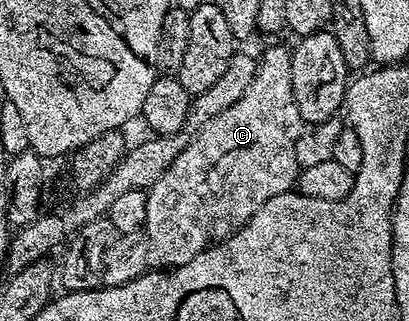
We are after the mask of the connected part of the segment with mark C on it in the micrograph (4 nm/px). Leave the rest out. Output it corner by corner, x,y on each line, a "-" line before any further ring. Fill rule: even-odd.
273,48
265,57
260,57
257,73
240,98
227,106
223,114
211,118
202,128
196,129
192,133
193,137
190,135
186,139
181,153
145,192
143,245
145,263
150,269
172,270
191,262
195,254
210,244
225,240
232,232
239,231
255,214
255,210
263,206
263,202
271,202
271,198
294,187
295,168
287,147
289,116
291,120
289,52

